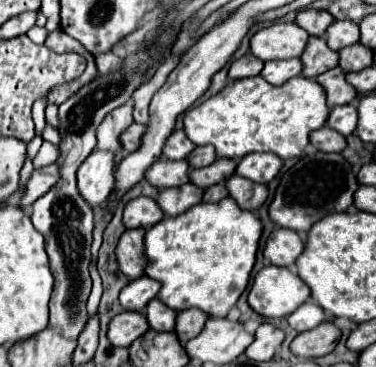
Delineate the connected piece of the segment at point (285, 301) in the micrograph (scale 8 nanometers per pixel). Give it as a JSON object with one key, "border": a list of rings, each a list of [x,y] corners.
{"border":[[[263,267],[251,285],[249,305],[263,317],[287,317],[309,299],[311,291],[287,267]]]}

